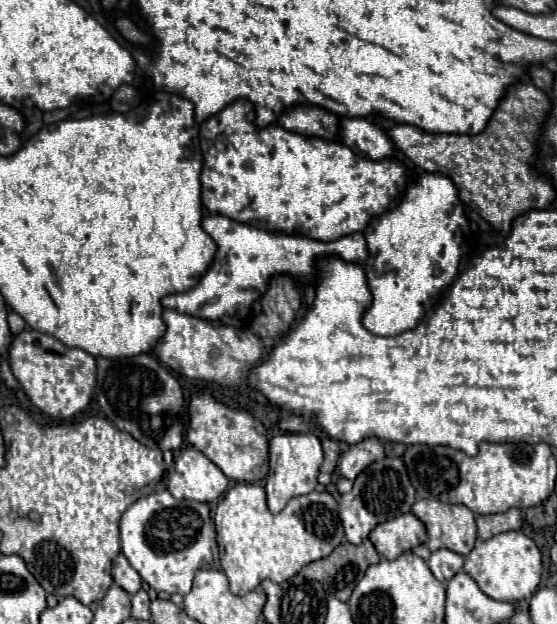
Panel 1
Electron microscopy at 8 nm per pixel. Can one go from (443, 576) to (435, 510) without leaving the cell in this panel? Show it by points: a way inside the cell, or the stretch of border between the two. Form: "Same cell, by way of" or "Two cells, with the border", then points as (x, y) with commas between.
Two cells, with the border (432, 552), (438, 551), (439, 549), (449, 549), (449, 551), (454, 551), (455, 553), (458, 553), (459, 555), (462, 555), (465, 558)

